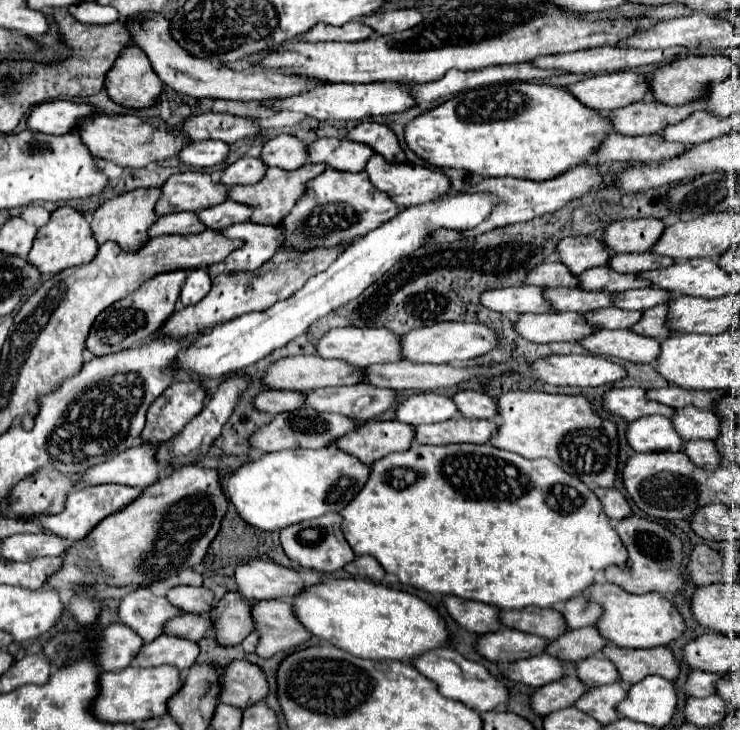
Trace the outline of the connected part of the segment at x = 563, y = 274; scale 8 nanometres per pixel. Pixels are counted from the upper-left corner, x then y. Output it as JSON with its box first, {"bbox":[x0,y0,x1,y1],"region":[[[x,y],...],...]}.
{"bbox":[524,262,580,288],"region":[[[544,262],[530,270],[530,274],[524,280],[526,285],[540,286],[542,288],[558,288],[558,286],[578,286],[580,280],[570,274],[568,266],[564,264],[550,264]]]}

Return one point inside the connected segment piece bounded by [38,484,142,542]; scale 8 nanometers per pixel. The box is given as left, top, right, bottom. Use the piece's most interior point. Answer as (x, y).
(85, 507)

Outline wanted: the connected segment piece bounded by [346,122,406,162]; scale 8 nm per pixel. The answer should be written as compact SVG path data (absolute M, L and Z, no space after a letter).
M360 122L356 128L348 132L350 140L362 142L370 146L376 154L384 156L386 162L406 162L406 156L402 148L398 146L398 140L390 128L376 122Z

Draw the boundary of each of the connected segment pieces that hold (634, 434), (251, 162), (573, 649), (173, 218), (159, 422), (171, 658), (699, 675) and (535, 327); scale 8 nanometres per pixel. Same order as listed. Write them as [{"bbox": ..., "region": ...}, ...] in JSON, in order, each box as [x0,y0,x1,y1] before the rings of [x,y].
[{"bbox":[626,416,684,452],"region":[[[646,416],[632,422],[626,438],[636,452],[678,452],[684,446],[684,440],[674,430],[672,420],[666,416]]]},{"bbox":[220,156,266,186],"region":[[[246,156],[246,158],[240,158],[238,162],[226,166],[224,172],[222,172],[220,182],[224,186],[234,186],[234,184],[244,184],[246,186],[246,184],[254,184],[254,182],[258,182],[262,178],[264,170],[266,170],[266,166],[262,164],[260,158]]]},{"bbox":[546,626,608,662],"region":[[[586,626],[578,630],[568,630],[560,638],[552,640],[546,648],[548,654],[568,660],[568,662],[578,662],[582,658],[588,658],[596,652],[600,652],[608,640],[598,632],[596,626]]]},{"bbox":[148,212,206,238],"region":[[[176,212],[168,216],[160,216],[150,228],[148,236],[156,238],[162,234],[198,234],[204,232],[206,226],[198,222],[196,212]]]},{"bbox":[140,380,206,444],"region":[[[198,380],[172,382],[150,406],[140,438],[158,444],[174,438],[204,408],[204,400],[206,390]]]},{"bbox":[134,634,198,670],"region":[[[170,634],[158,636],[154,642],[148,642],[142,646],[142,654],[134,658],[134,666],[162,666],[162,664],[174,664],[180,670],[188,670],[196,658],[198,658],[198,644],[176,638]]]},{"bbox":[686,671,721,698],"region":[[[693,671],[688,678],[688,682],[686,682],[686,694],[696,696],[696,698],[710,696],[714,694],[714,684],[720,677],[721,675],[716,673]]]},{"bbox":[516,312,598,342],"region":[[[548,312],[548,314],[522,314],[516,322],[516,330],[532,342],[572,342],[598,332],[578,312]]]}]

